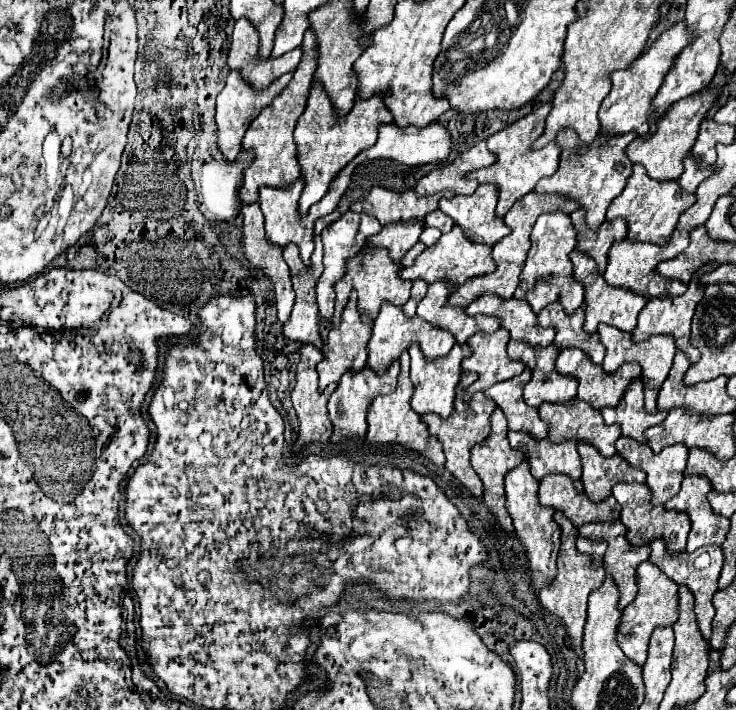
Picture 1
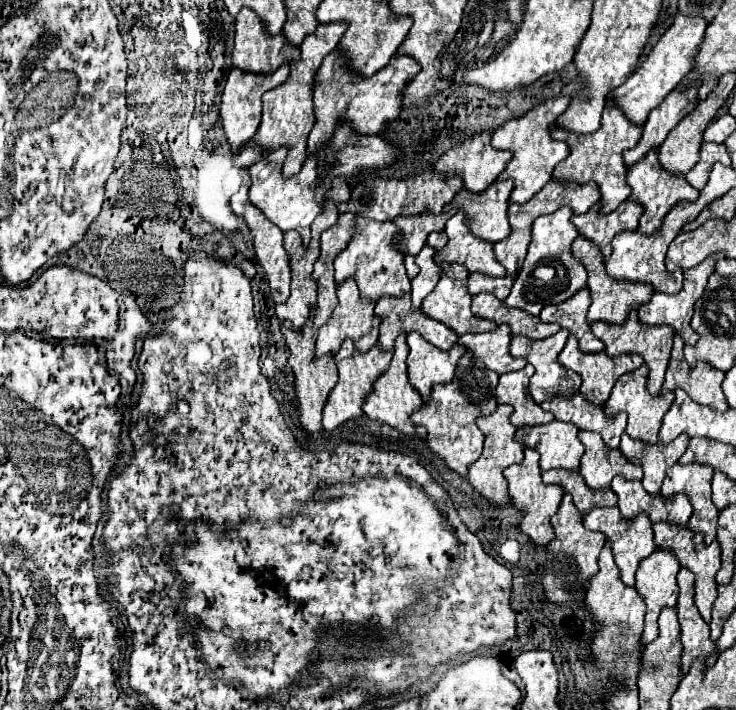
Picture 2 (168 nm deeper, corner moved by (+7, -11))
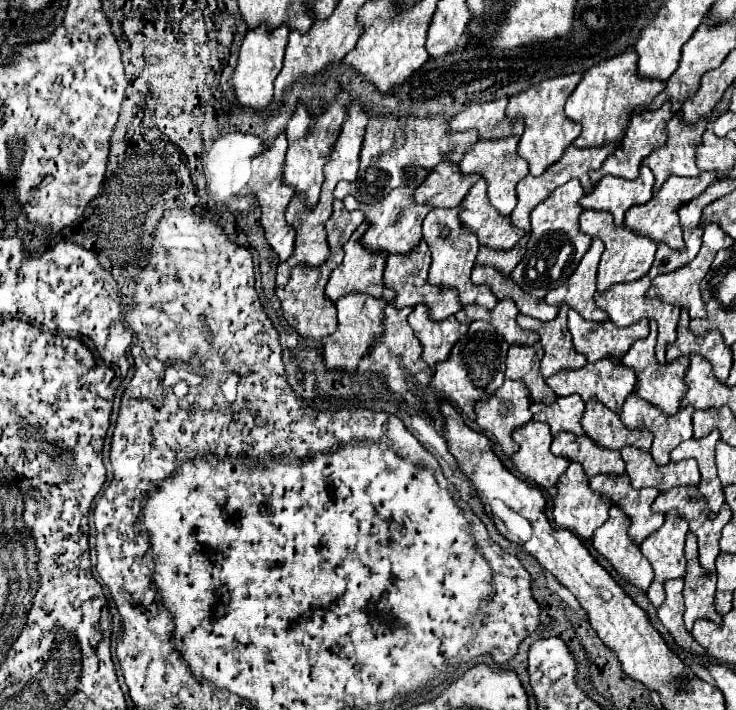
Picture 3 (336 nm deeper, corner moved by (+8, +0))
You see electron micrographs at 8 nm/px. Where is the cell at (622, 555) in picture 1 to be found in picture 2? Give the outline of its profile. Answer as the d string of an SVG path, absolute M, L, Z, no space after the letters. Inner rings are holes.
M613 507L613 509L593 509L593 511L589 511L589 515L585 515L583 525L587 529L601 531L605 535L605 541L611 547L615 565L619 567L621 581L627 587L633 587L635 585L635 571L637 571L639 563L655 551L653 549L653 527L649 523L649 517L647 515L637 515L635 521L625 521L625 519L621 519L621 513L617 511L617 507Z

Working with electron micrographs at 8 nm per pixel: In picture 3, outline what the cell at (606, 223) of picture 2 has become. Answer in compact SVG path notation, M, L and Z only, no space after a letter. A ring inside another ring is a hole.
M640 166L640 176L636 180L604 176L594 192L580 198L580 206L588 210L606 210L614 216L616 224L622 224L630 206L644 204L652 198L652 186L654 174L646 166Z

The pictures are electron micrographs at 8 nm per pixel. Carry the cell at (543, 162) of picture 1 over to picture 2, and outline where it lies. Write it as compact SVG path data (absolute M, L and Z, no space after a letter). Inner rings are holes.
M567 95L563 99L547 99L545 103L533 107L533 111L527 111L523 117L511 119L509 123L503 123L493 133L491 145L495 149L507 149L507 151L513 153L505 171L497 177L497 181L507 181L507 179L513 181L513 191L511 191L511 197L509 197L509 205L527 203L549 181L549 175L555 169L555 165L561 163L565 159L565 155L569 155L569 147L565 143L553 141L551 135L549 135L549 123L553 123L553 119L557 119L557 115L561 111L565 111L567 105L569 105Z

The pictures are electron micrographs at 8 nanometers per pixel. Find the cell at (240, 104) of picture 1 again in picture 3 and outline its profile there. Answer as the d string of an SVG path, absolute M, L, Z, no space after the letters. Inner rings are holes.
M260 24L254 30L248 30L242 48L240 48L240 58L238 66L234 70L234 88L236 88L236 98L242 106L250 106L254 110L260 110L272 102L272 92L274 92L274 78L282 70L282 60L284 60L284 48L288 44L288 34L290 26L282 24L274 30L270 30L266 24Z

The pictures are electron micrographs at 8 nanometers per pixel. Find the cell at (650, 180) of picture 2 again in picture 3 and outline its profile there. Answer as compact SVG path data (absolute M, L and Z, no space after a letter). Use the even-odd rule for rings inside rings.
M676 112L676 116L668 122L666 144L642 160L642 164L648 166L656 176L654 192L672 174L676 176L698 176L700 174L696 166L696 146L700 144L704 128L706 128L706 120L702 118L696 124L684 124L680 120L680 112Z

